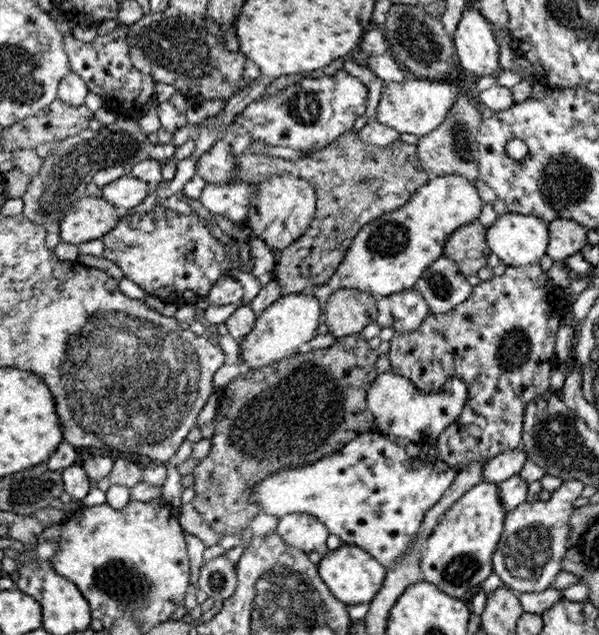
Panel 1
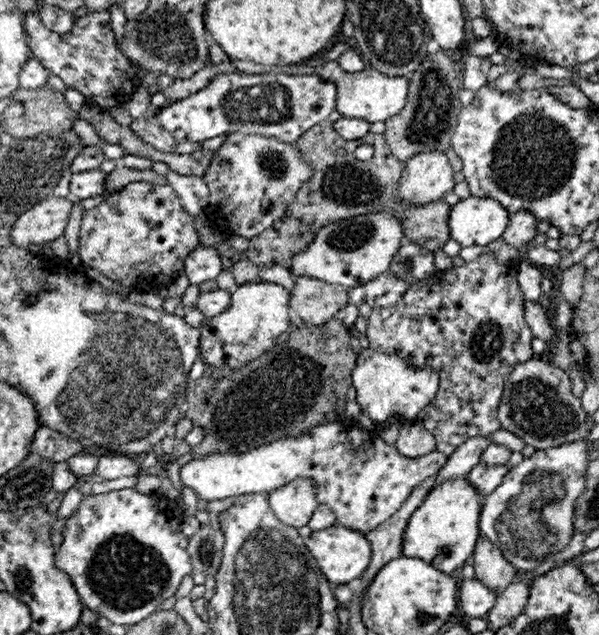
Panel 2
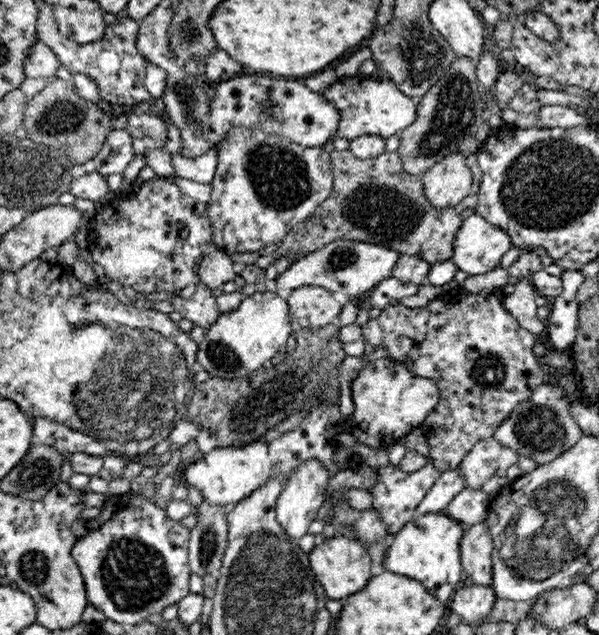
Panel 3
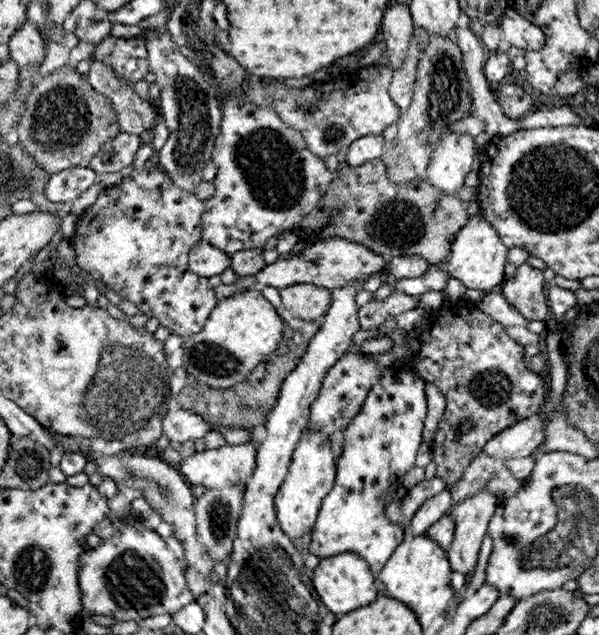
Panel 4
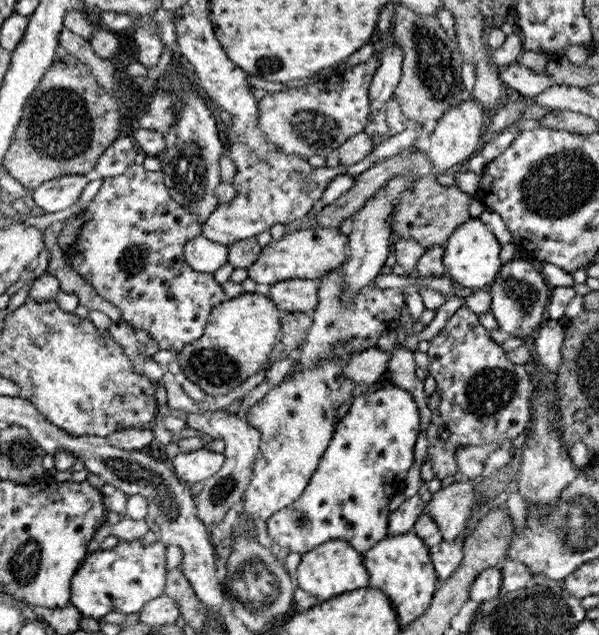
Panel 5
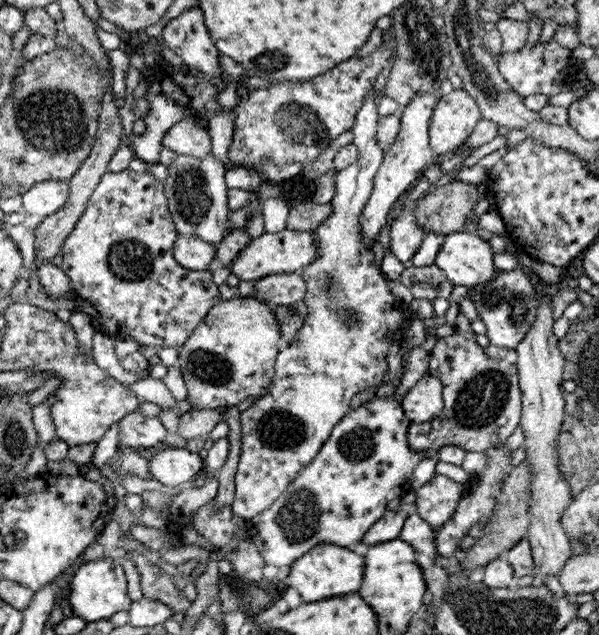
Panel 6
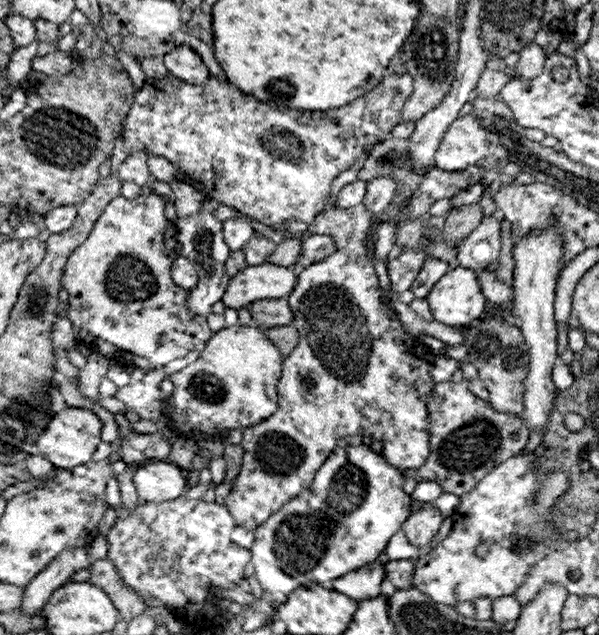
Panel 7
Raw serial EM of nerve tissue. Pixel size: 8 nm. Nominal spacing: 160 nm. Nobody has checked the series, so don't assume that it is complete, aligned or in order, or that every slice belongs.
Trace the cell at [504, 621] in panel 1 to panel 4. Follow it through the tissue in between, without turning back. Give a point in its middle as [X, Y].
[472, 518]

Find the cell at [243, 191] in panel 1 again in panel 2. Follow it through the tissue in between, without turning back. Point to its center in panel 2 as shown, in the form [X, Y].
[194, 192]

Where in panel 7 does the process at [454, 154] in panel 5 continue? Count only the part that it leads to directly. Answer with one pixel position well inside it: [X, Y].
[464, 145]

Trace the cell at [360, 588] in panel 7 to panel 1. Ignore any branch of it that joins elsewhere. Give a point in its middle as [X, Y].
[500, 469]

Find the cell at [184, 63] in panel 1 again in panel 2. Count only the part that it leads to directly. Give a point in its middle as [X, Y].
[170, 37]

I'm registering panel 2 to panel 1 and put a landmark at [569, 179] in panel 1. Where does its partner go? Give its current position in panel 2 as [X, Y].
[540, 156]

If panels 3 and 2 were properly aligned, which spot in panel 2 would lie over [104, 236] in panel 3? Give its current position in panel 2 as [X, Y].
[84, 232]

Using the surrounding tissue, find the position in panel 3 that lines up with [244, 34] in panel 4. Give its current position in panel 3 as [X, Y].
[239, 34]

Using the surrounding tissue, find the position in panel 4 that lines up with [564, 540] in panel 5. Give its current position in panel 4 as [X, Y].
[562, 541]

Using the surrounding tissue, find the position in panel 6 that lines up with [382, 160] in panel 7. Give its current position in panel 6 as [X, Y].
[373, 123]

